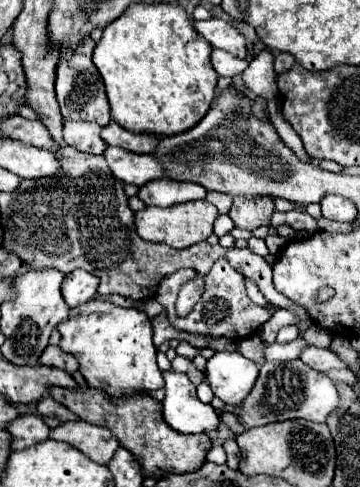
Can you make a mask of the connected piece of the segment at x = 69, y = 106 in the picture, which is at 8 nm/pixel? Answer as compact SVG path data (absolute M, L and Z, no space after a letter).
M87 38L85 44L81 44L75 50L65 52L61 56L61 60L57 64L55 94L57 94L57 102L59 102L63 118L67 118L67 120L87 120L87 122L95 122L99 126L107 126L111 122L109 102L107 102L107 96L105 96L105 88L103 88L103 80L99 76L99 70L91 62L93 48L95 48L95 42L91 42L91 38Z

